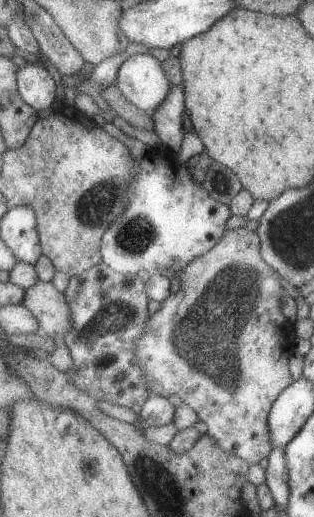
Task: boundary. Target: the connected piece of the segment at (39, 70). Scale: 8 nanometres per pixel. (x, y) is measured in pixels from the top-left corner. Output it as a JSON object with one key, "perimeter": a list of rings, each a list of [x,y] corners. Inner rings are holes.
{"perimeter":[[[26,62],[16,69],[17,92],[34,111],[44,111],[55,103],[54,81],[44,65]]]}

